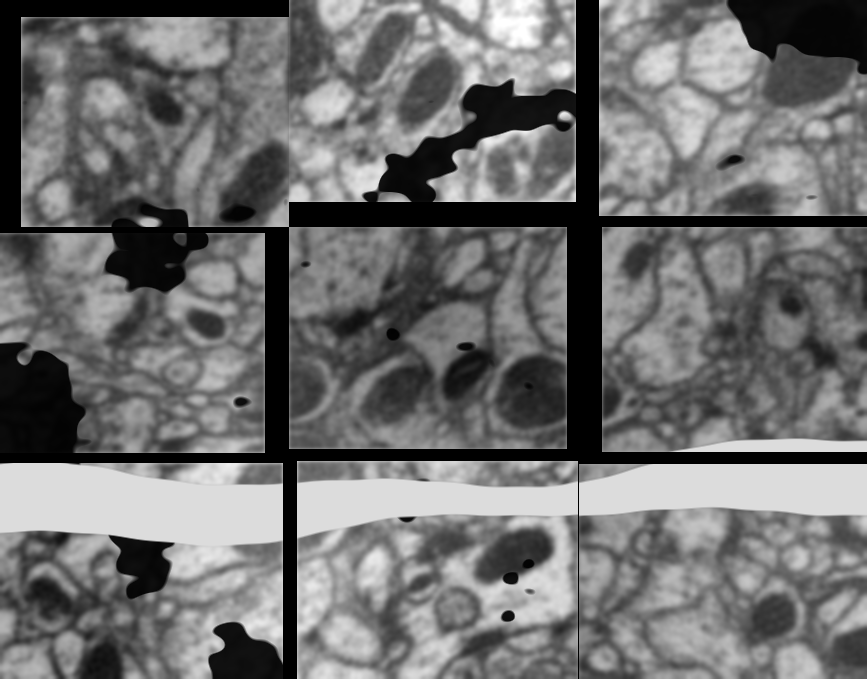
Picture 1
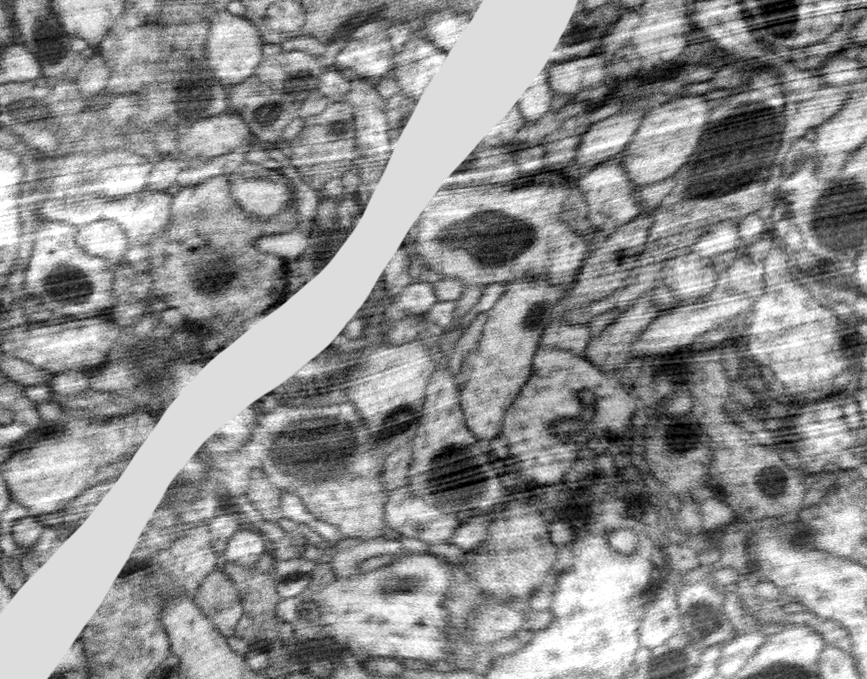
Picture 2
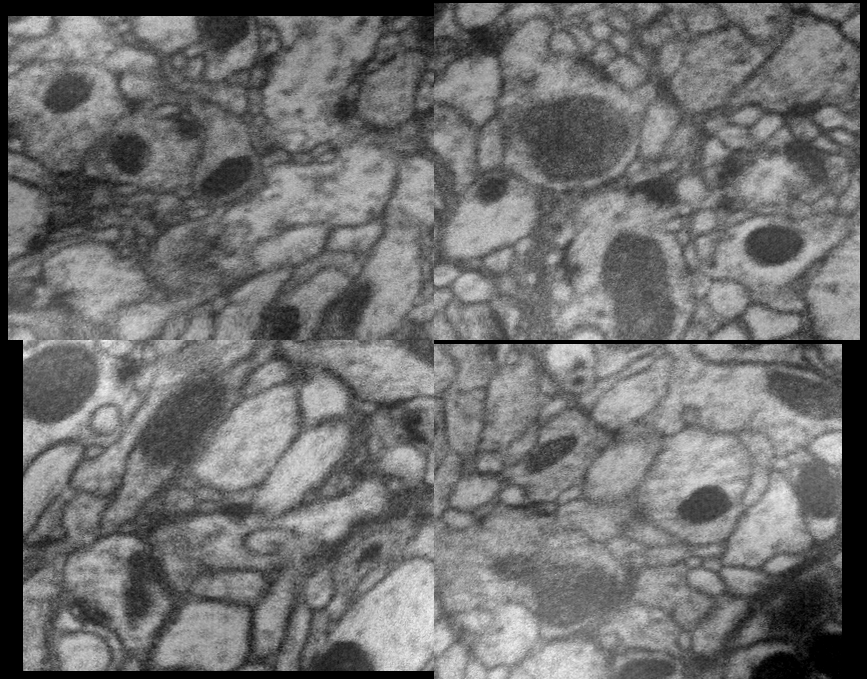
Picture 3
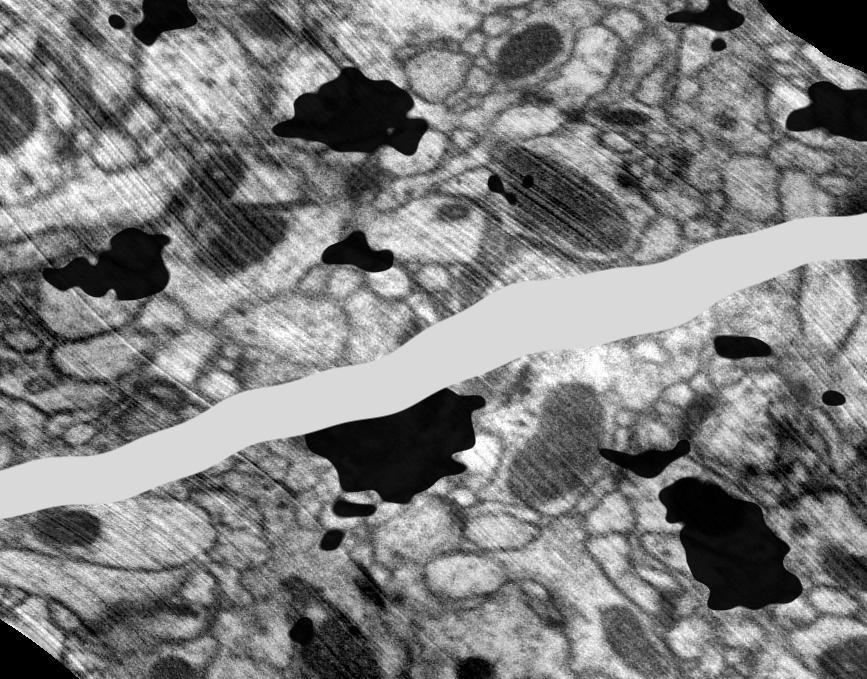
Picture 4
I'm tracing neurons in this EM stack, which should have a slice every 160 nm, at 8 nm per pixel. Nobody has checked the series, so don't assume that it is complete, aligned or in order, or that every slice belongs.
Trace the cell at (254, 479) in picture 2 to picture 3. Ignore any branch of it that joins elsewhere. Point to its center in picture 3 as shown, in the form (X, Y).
(623, 71)

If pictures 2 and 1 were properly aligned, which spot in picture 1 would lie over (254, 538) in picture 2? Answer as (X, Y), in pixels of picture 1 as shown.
(376, 553)

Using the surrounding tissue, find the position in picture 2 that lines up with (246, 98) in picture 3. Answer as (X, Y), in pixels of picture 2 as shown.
(672, 538)

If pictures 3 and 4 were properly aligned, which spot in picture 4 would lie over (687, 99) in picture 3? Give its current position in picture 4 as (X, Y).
(714, 316)

